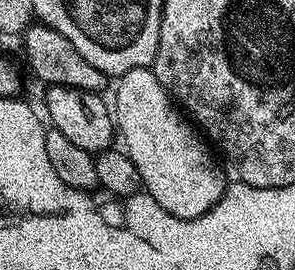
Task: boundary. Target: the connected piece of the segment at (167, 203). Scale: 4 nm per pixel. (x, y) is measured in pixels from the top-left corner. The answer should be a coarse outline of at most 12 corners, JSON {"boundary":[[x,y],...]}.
{"boundary":[[154,68],[125,71],[113,116],[169,215],[222,199],[220,162]]}

